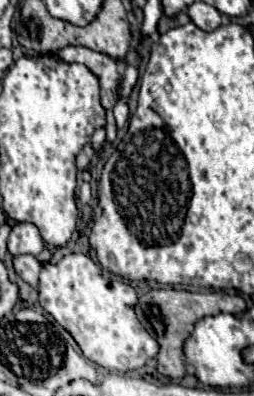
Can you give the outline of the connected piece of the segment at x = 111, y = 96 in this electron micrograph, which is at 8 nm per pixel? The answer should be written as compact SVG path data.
M64 47L56 53L56 57L64 63L82 63L100 79L100 103L104 109L112 109L118 101L118 63L104 53L92 51L88 47Z

